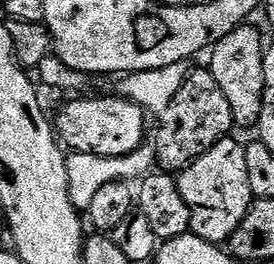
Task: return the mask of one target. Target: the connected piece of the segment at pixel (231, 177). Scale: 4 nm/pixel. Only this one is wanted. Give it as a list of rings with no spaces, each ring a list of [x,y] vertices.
[[[227,138],[216,142],[212,150],[200,154],[196,162],[192,162],[176,179],[180,186],[180,195],[188,202],[188,210],[192,213],[190,232],[204,238],[210,244],[225,245],[236,234],[236,226],[244,222],[244,214],[248,214],[255,198],[252,186],[248,186],[248,170],[244,166],[243,141]]]

